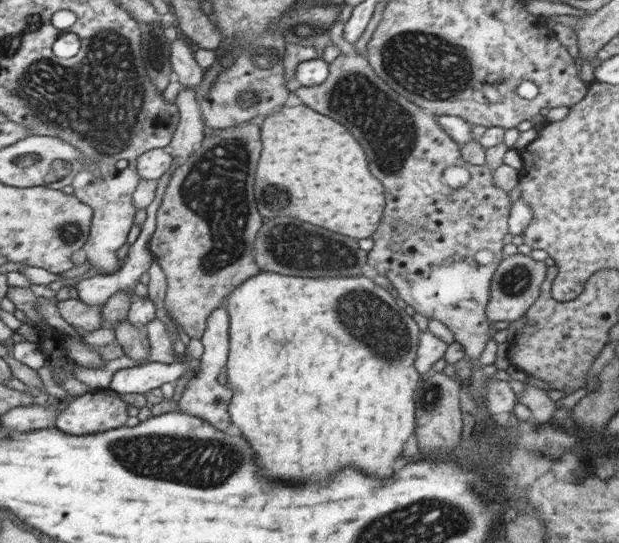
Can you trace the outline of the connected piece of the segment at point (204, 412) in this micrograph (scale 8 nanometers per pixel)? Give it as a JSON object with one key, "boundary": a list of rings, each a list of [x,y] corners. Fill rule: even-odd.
{"boundary":[[[225,305],[213,308],[211,315],[207,316],[205,322],[205,332],[200,339],[204,345],[204,352],[201,355],[201,370],[197,375],[191,377],[187,383],[181,400],[179,401],[179,410],[193,416],[197,416],[209,424],[214,425],[219,430],[233,429],[228,407],[231,406],[233,391],[231,385],[223,385],[224,367],[229,355],[229,326],[230,319]]]}

